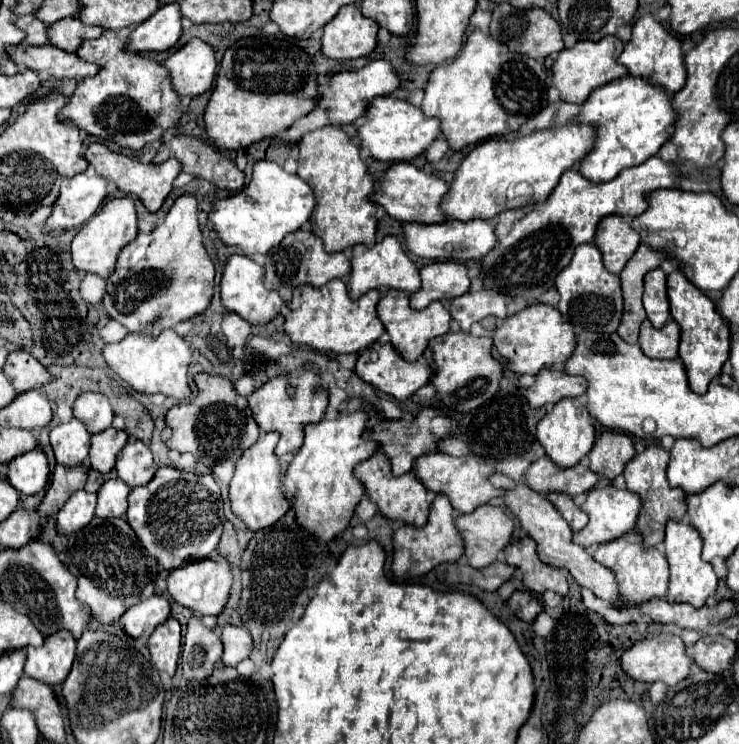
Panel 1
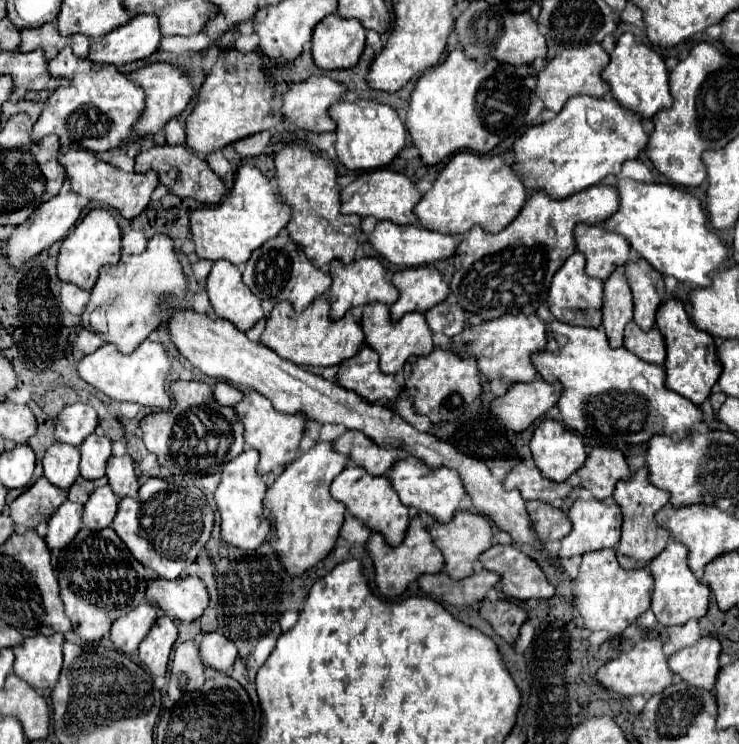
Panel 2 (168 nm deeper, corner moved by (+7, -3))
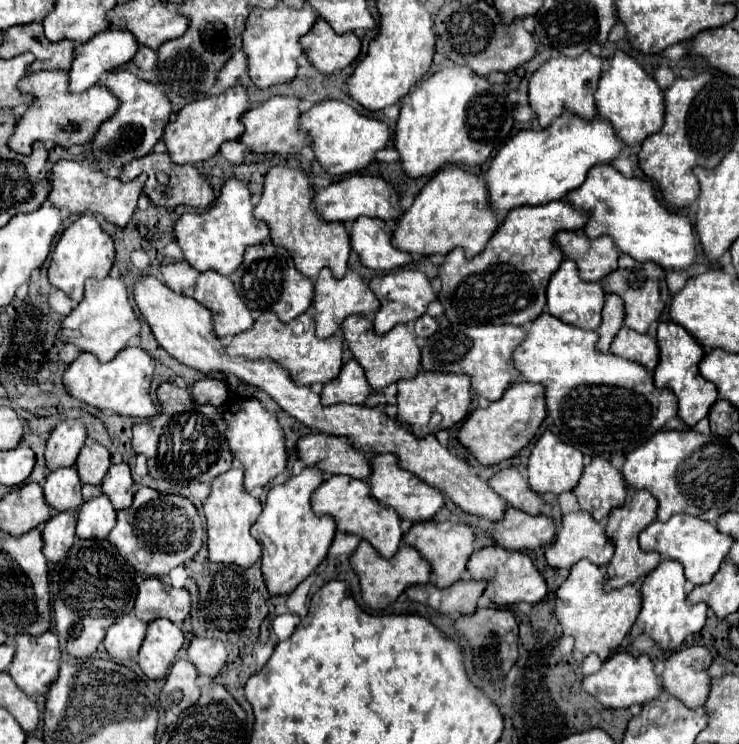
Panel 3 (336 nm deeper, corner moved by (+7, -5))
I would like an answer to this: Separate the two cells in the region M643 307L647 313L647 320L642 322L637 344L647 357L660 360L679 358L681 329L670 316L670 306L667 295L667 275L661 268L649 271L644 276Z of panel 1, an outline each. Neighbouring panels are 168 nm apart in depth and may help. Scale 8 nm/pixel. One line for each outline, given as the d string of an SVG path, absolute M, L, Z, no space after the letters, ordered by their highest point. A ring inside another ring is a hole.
M661 268L649 271L644 276L643 307L647 320L653 327L662 327L669 319L670 306L667 295L667 275Z
M670 318L662 327L653 327L651 321L642 322L637 344L647 357L660 360L679 358L681 329Z

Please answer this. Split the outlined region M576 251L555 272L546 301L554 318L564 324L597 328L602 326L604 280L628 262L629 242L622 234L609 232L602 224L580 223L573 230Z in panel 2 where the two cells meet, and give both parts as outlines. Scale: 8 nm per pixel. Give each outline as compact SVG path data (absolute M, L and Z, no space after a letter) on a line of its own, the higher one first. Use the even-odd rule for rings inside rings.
M580 223L573 230L576 251L583 254L585 260L585 274L591 278L606 280L615 269L623 267L628 262L630 247L629 242L622 234L609 232L602 224Z
M575 251L553 275L546 305L548 305L548 310L550 310L553 317L559 322L572 326L597 328L602 326L603 295L604 281L591 278L585 274L583 254Z

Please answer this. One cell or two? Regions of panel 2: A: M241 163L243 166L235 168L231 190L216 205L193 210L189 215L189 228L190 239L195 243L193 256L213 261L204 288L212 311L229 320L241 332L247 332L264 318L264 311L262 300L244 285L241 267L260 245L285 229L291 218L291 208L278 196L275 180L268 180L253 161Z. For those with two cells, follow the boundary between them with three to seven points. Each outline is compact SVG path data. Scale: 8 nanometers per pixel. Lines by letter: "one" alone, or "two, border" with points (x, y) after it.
A: two, border (213, 262), (216, 259), (224, 259), (240, 268)

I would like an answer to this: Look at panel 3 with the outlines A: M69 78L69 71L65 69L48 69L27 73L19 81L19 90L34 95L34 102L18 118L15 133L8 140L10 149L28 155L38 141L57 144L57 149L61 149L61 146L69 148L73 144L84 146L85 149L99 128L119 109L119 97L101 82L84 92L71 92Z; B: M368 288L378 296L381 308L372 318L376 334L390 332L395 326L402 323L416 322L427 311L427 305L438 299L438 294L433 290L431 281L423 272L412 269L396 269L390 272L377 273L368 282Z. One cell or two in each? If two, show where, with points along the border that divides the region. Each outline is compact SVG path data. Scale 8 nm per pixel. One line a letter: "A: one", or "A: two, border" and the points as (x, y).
A: one
B: one

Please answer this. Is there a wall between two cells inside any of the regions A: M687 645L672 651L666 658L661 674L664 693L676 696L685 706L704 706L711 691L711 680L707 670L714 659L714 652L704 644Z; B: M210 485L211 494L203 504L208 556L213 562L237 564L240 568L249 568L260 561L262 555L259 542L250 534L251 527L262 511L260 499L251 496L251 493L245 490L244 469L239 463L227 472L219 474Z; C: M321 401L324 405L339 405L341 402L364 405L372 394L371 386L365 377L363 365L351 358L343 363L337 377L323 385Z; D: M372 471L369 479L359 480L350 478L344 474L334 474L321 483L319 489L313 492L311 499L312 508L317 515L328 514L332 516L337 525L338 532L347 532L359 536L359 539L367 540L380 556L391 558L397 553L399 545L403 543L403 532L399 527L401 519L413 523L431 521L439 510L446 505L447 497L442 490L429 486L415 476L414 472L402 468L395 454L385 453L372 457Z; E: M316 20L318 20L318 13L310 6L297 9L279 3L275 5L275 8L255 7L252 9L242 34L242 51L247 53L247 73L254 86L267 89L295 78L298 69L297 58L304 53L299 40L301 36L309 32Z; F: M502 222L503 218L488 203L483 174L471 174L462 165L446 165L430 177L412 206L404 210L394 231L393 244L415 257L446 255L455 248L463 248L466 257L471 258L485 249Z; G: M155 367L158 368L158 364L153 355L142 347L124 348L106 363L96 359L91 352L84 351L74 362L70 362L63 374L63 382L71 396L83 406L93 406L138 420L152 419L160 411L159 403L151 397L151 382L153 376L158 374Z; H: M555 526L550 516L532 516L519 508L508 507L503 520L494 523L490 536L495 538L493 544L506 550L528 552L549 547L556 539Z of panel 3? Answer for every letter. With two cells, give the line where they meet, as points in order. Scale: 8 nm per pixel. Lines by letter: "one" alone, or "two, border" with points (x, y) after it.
A: one
B: one
C: one
D: two, border (368, 479), (370, 493), (383, 505), (391, 506), (400, 519)
E: one
F: one
G: one
H: one

